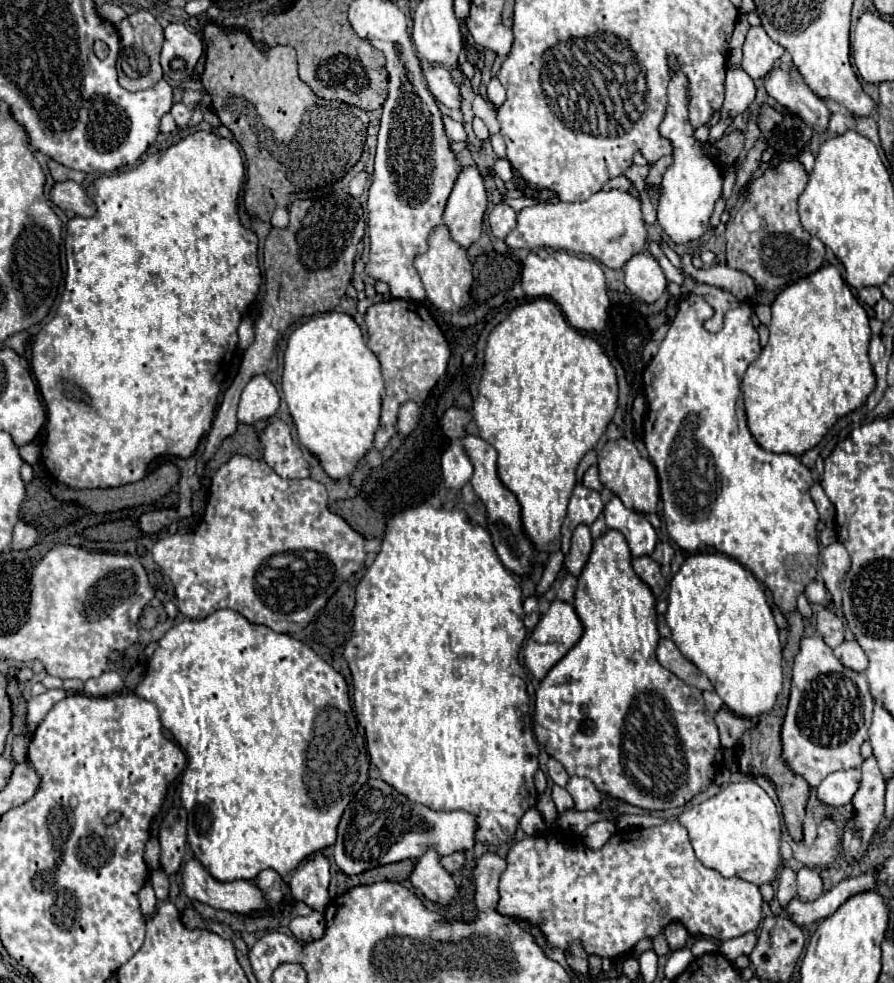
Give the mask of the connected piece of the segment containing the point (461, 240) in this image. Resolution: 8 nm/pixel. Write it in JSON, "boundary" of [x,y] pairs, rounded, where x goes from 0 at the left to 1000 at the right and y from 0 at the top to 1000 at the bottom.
{"boundary":[[[532,170],[517,172],[497,215],[497,229],[517,253],[523,253],[537,243],[541,215],[544,192],[537,174]]]}

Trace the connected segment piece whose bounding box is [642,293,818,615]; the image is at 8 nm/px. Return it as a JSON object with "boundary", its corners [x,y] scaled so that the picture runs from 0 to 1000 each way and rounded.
{"boundary":[[[774,298],[761,304],[738,357],[718,384],[727,417],[720,429],[720,451],[736,479],[747,544],[770,563],[801,558],[821,567],[864,601],[868,617],[875,626],[881,626],[890,622],[890,609],[911,589],[915,577],[915,520],[906,506],[908,479],[884,461],[870,463],[850,457],[834,434],[828,384],[852,357],[848,337],[839,325],[841,312],[830,308],[826,314],[812,316],[810,333],[803,339],[787,335],[787,327],[796,320],[799,314],[785,300]]]}

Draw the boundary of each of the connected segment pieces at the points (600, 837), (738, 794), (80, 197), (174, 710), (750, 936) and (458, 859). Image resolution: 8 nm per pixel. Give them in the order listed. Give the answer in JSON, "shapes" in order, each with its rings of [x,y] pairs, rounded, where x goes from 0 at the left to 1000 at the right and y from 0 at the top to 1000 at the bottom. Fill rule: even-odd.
{"shapes":[[[[671,833],[662,839],[658,839],[655,843],[655,860],[660,864],[671,864],[680,851],[685,851],[685,847],[689,847],[689,839],[687,835],[680,835],[680,833]]],[[[846,795],[817,797],[803,809],[782,817],[782,810],[776,812],[774,820],[758,831],[758,835],[770,843],[774,862],[779,872],[794,884],[803,886],[808,892],[828,892],[843,900],[864,898],[868,892],[868,884],[872,880],[872,829],[866,815],[857,809],[857,805]]],[[[65,184],[56,192],[56,204],[63,211],[89,221],[103,221],[103,217],[107,217],[105,204],[96,198],[92,188],[85,188],[83,184]]],[[[244,620],[228,630],[208,630],[201,636],[195,636],[179,652],[172,662],[161,693],[152,699],[152,707],[170,713],[179,723],[181,738],[192,744],[195,752],[201,756],[208,766],[208,782],[201,799],[201,813],[206,823],[210,825],[210,858],[217,866],[217,872],[235,886],[235,890],[244,896],[264,896],[275,894],[282,896],[295,884],[304,884],[313,890],[320,890],[333,882],[338,874],[345,870],[374,860],[378,835],[400,807],[400,803],[412,795],[412,766],[407,760],[407,750],[400,744],[400,736],[389,709],[387,691],[367,677],[351,660],[340,656],[338,652],[306,644],[298,636],[280,634],[273,626],[260,620]]],[[[834,949],[830,953],[821,953],[821,955],[814,955],[814,957],[808,957],[805,959],[805,969],[817,978],[821,980],[823,974],[828,972],[839,972],[839,967],[843,965],[846,961],[846,951],[843,949]]],[[[510,866],[510,868],[506,868],[506,870],[492,872],[492,878],[494,878],[494,882],[497,882],[501,888],[508,888],[508,886],[517,884],[517,880],[521,878],[521,870],[519,870],[519,866]]]]}

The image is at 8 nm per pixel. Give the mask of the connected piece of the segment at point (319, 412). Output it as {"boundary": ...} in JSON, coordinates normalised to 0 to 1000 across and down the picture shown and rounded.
{"boundary":[[[360,318],[338,329],[322,345],[318,359],[315,398],[322,410],[336,451],[347,457],[360,477],[374,487],[394,483],[407,463],[416,457],[418,440],[425,432],[425,412],[430,404],[430,386],[421,361],[409,353],[398,327],[387,318]]]}

